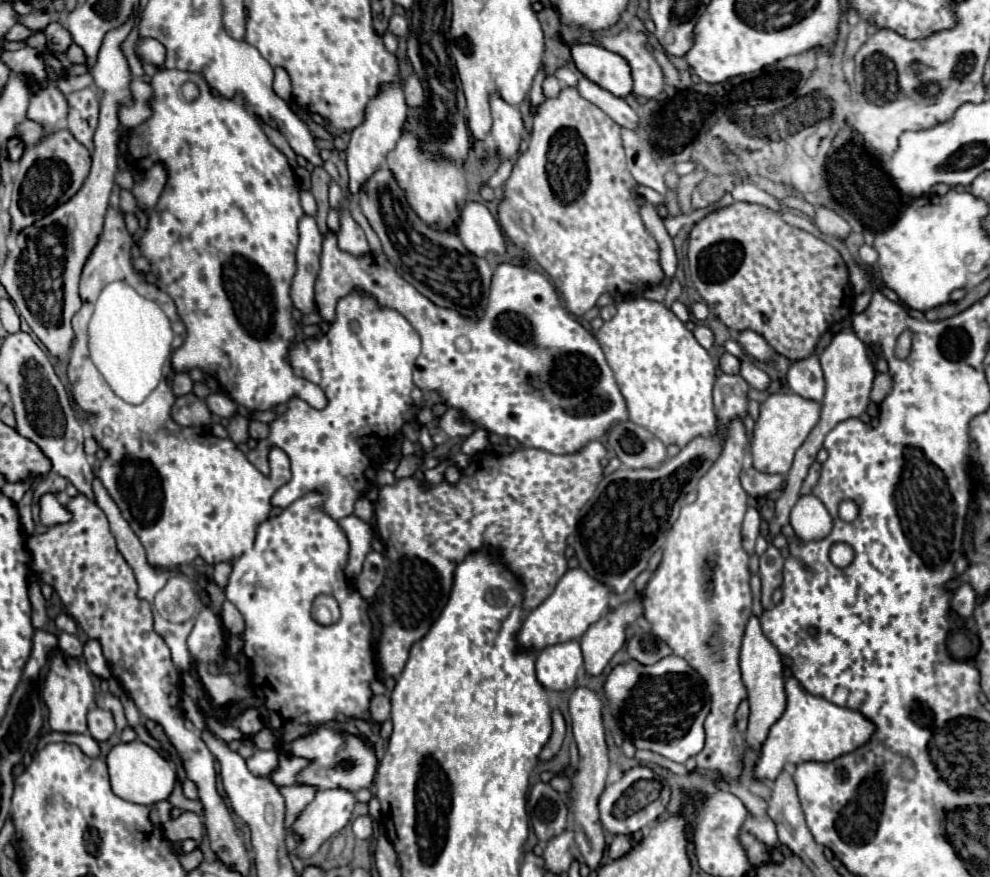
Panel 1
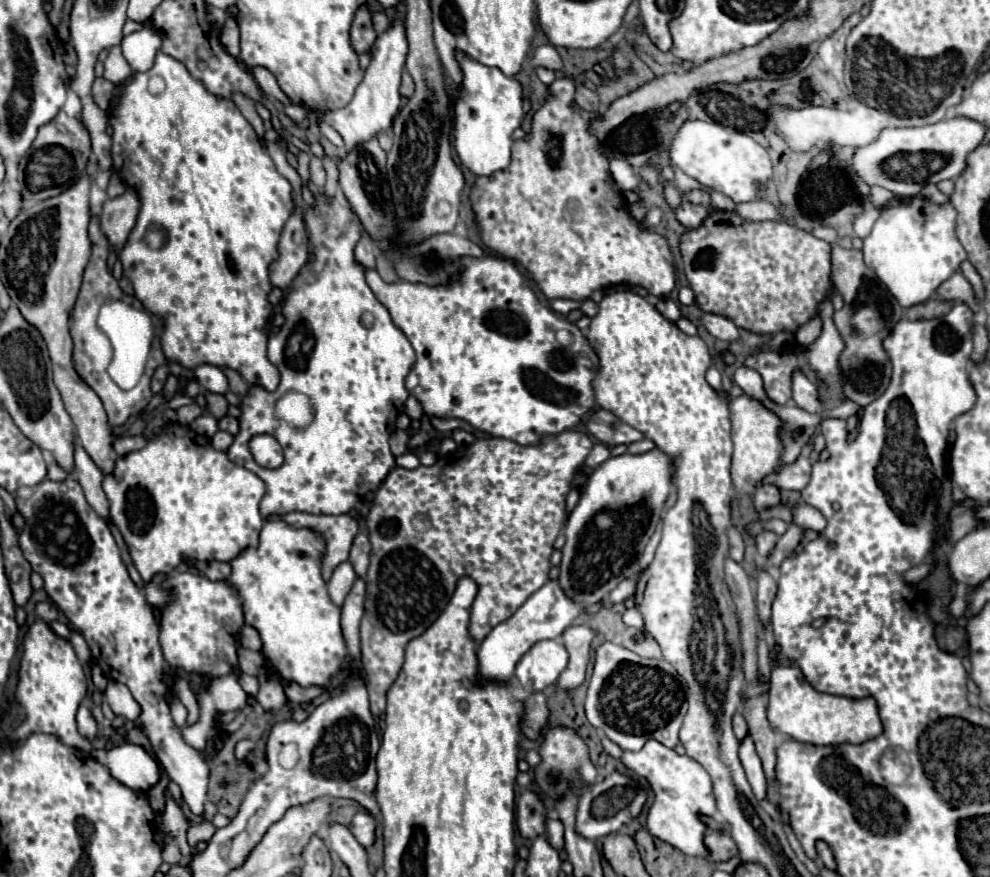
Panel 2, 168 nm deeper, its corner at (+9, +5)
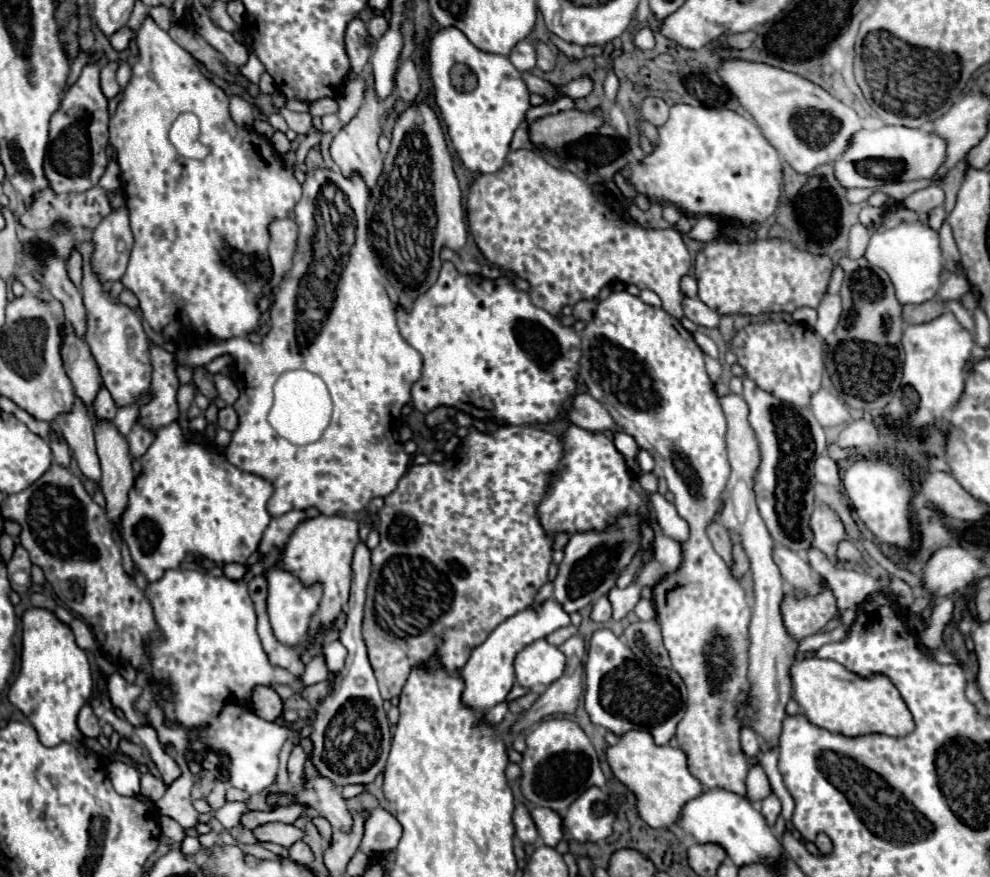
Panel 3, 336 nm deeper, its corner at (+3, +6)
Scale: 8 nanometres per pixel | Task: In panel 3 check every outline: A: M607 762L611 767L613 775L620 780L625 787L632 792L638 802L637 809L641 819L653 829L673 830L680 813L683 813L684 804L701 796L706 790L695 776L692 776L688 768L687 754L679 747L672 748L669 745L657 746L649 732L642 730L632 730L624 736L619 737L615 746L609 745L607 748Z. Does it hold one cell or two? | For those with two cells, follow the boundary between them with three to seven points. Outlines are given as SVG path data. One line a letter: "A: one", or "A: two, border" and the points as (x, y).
A: one

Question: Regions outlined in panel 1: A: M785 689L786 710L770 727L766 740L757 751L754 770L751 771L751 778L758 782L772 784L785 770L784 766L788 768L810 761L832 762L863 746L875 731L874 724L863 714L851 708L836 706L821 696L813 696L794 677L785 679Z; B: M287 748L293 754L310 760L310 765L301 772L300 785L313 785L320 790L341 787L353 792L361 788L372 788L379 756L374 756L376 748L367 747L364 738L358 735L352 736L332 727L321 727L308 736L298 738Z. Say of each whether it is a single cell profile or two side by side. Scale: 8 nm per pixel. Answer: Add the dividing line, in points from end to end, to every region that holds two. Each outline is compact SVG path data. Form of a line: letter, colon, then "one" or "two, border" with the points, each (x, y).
A: one
B: one

